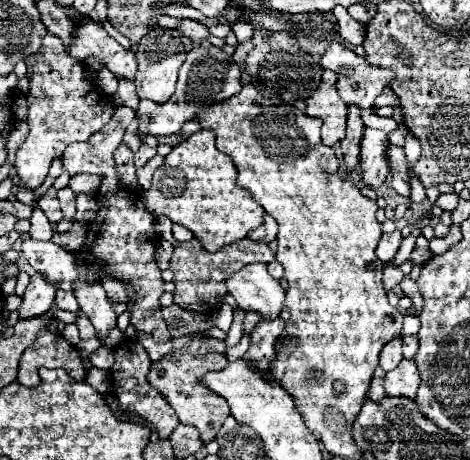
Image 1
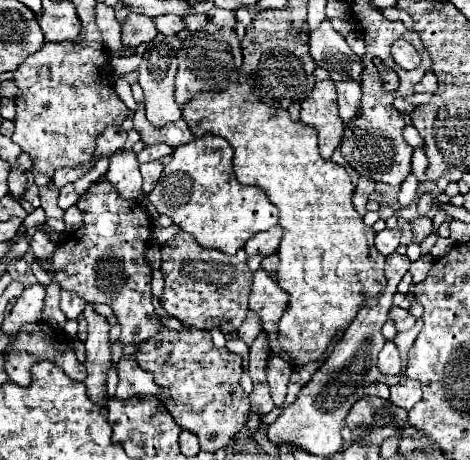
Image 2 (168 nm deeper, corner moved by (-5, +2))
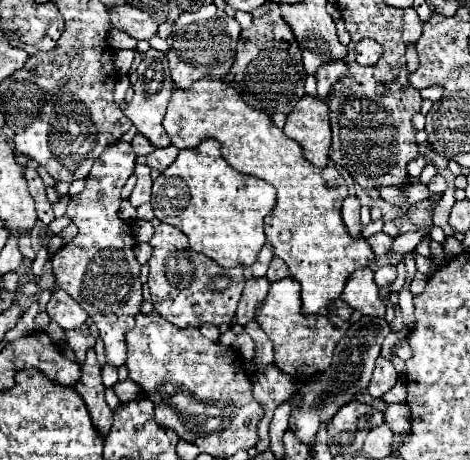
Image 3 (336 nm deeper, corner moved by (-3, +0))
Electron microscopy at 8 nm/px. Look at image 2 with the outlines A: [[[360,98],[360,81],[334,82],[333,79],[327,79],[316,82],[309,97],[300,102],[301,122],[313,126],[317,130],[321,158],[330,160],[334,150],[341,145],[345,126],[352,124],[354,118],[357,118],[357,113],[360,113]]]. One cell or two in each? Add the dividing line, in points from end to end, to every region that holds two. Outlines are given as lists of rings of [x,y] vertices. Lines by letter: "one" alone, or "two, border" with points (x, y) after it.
A: two, border (335, 82), (338, 115), (345, 125)

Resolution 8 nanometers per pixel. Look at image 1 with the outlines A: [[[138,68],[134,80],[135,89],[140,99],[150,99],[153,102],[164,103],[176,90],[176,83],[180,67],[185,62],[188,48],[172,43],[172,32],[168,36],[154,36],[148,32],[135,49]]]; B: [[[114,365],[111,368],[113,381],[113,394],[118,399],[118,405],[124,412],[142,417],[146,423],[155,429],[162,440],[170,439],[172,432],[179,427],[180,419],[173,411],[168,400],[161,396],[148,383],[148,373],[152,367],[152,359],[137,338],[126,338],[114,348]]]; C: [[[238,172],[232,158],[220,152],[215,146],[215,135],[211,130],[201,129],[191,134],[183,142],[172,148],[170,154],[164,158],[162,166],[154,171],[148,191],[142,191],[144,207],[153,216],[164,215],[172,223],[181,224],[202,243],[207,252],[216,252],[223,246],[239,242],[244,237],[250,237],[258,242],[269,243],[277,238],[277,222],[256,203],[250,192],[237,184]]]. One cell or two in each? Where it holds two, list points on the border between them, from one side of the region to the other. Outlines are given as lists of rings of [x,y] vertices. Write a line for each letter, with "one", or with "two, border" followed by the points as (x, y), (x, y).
A: one
B: one
C: two, border (265, 213), (262, 221), (247, 234), (248, 236)

